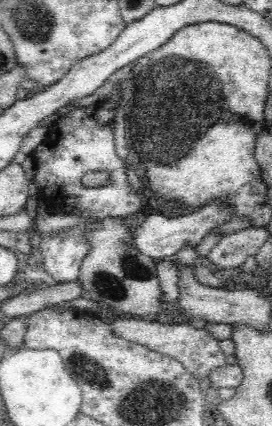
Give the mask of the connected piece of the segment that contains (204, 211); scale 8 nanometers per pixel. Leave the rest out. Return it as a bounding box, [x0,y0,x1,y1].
[134,205,234,261]

